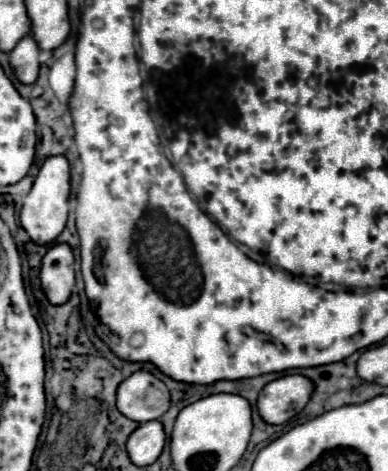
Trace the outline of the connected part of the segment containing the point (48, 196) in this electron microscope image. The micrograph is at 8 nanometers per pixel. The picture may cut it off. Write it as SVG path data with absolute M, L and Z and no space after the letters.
M51 156L43 162L29 196L25 198L21 210L21 226L27 230L33 242L49 244L53 242L65 228L67 214L69 214L69 194L71 194L71 176L69 176L69 162L65 156Z

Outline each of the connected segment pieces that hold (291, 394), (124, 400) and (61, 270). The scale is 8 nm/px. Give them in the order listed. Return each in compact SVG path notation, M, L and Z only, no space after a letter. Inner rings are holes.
M301 374L281 376L269 382L259 392L257 400L259 414L267 424L283 424L305 408L305 404L313 396L313 390L315 386L307 376Z
M139 370L119 384L117 408L135 422L157 420L169 410L169 390L151 372Z
M55 244L41 262L41 286L51 304L65 304L75 286L75 256L69 244Z

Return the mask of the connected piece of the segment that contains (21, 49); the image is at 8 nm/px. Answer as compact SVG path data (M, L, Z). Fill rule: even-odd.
M33 36L21 38L21 42L11 50L11 68L15 70L17 80L23 84L33 84L39 74L39 54L41 50L37 48L37 40Z

